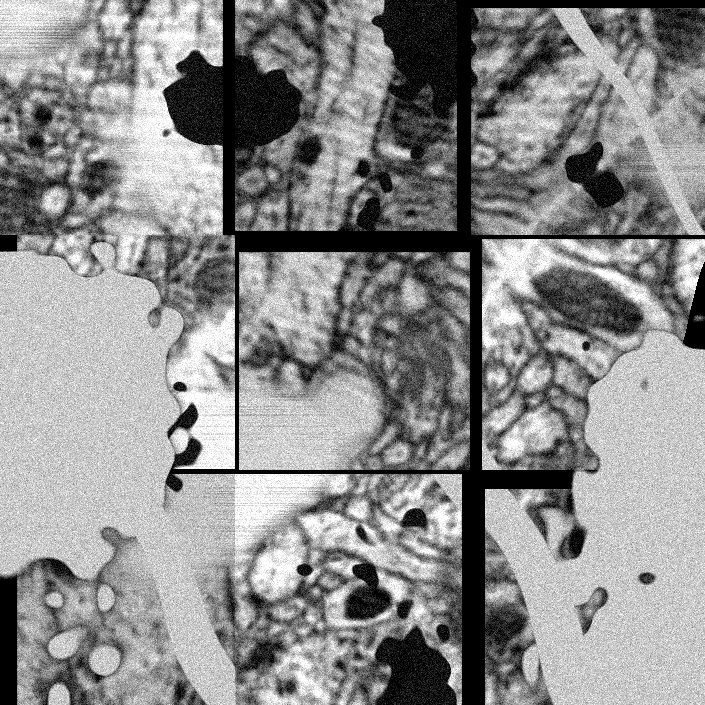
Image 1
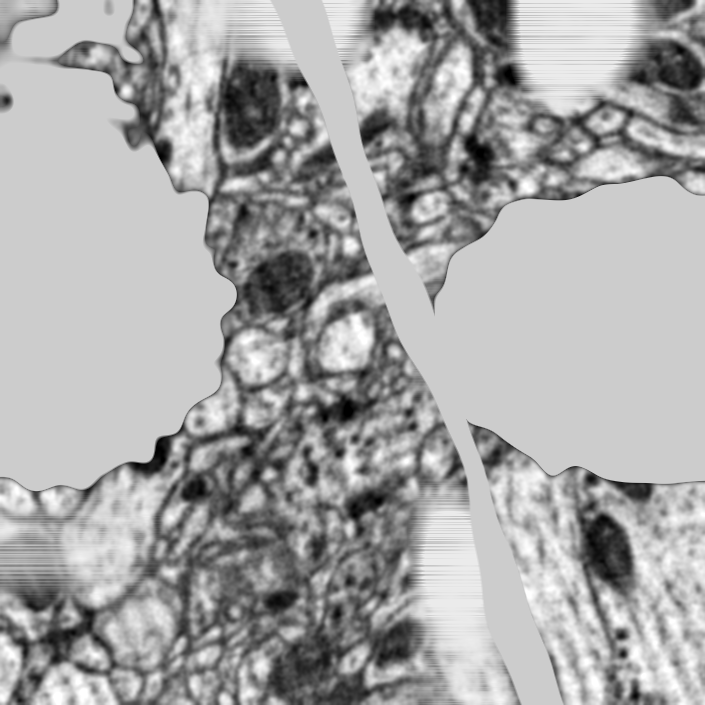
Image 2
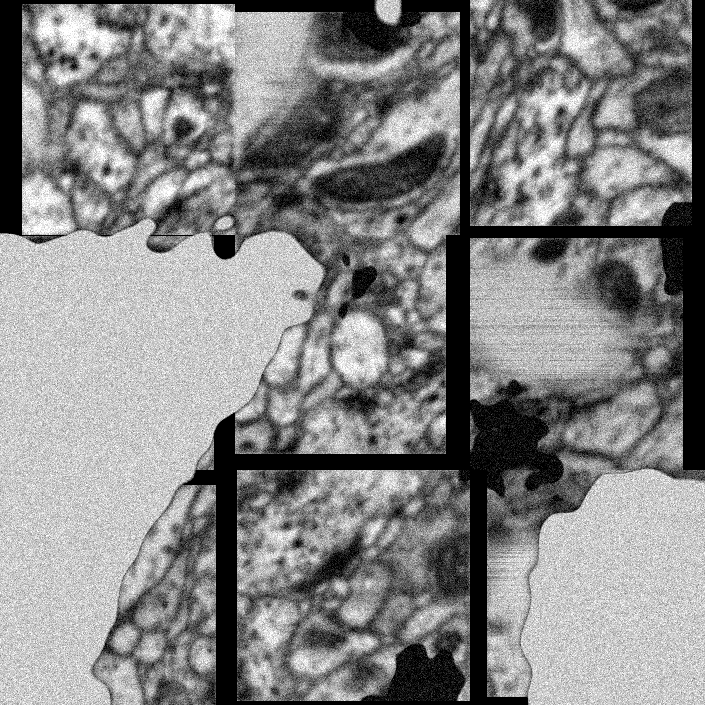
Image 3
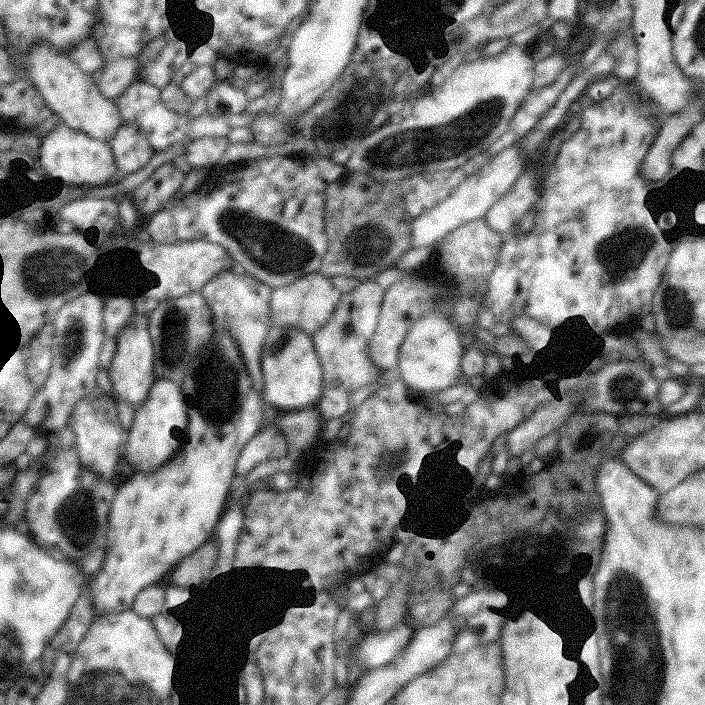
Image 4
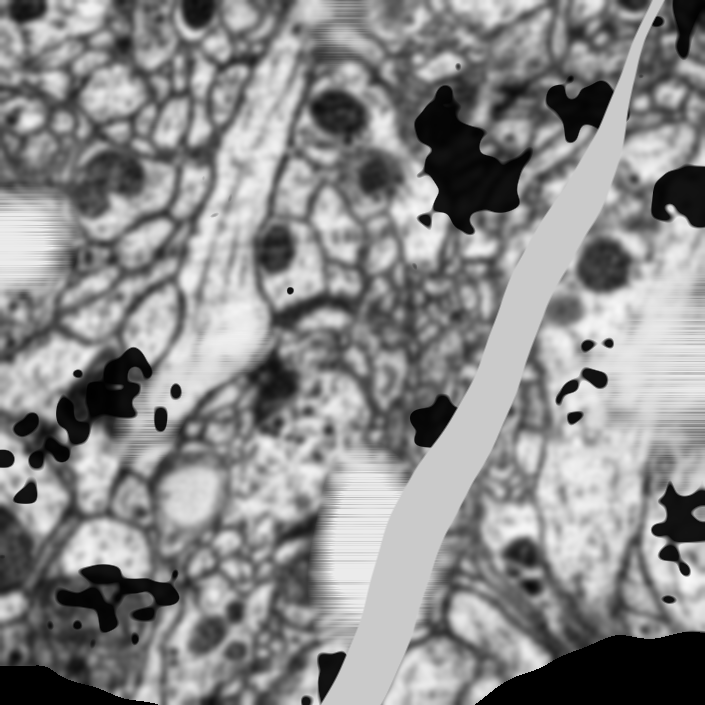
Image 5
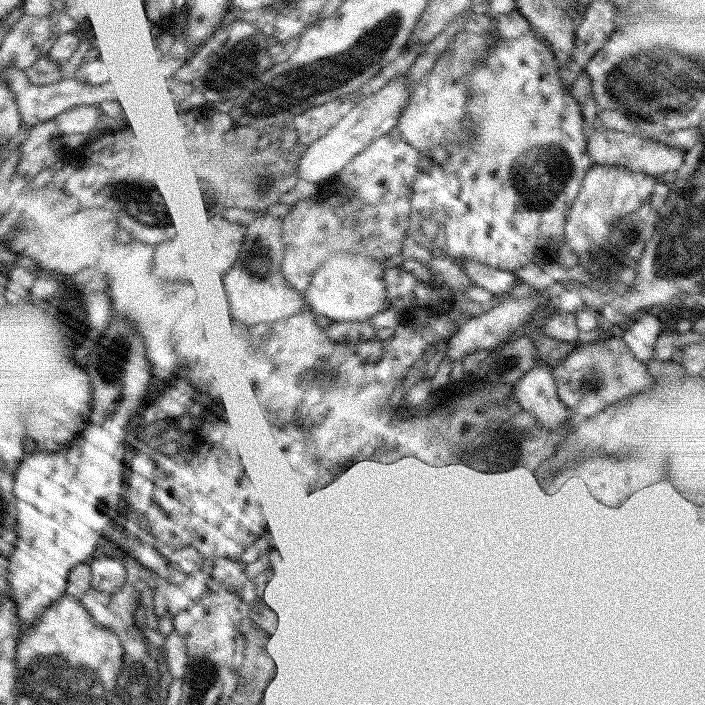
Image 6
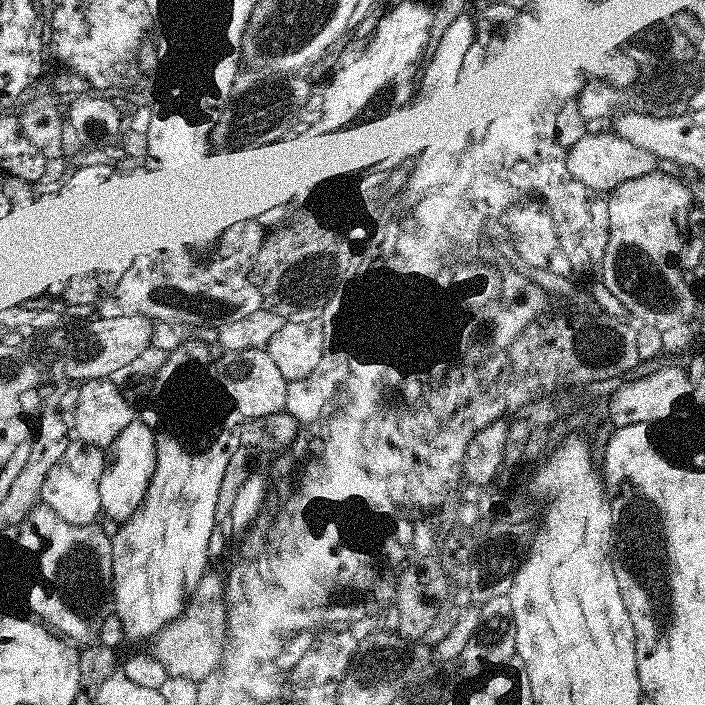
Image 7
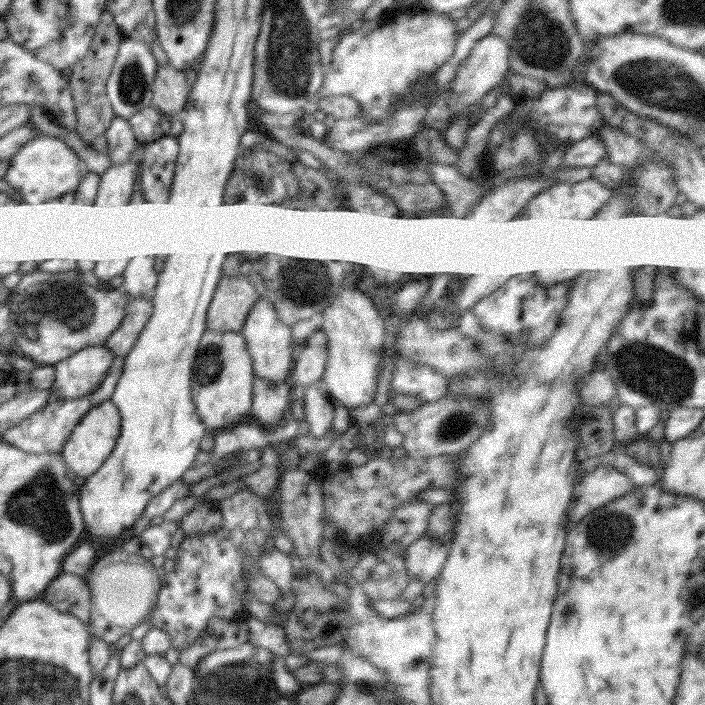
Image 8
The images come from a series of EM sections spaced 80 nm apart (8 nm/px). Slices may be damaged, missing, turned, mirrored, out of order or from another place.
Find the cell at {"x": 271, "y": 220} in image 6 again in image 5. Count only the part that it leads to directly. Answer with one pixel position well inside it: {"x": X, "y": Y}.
{"x": 342, "y": 238}

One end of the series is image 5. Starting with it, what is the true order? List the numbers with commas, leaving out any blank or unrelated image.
5, 8, 1, 2, 7, 3, 4, 6

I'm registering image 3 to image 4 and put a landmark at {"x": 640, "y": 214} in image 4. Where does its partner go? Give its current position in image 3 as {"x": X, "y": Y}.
{"x": 575, "y": 186}

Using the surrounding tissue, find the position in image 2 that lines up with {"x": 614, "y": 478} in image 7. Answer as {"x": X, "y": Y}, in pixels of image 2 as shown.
{"x": 578, "y": 503}

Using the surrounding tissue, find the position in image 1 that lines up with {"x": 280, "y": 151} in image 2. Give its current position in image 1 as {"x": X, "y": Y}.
{"x": 436, "y": 160}

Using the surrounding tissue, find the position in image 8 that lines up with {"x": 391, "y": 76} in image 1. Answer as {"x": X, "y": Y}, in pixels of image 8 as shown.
{"x": 262, "y": 25}

